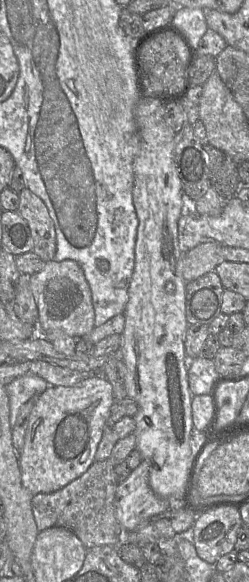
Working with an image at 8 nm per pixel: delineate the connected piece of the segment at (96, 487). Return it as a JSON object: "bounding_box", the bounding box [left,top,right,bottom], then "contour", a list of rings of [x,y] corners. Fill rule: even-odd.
{"bounding_box":[32,460,124,550],"contour":[[[111,460],[95,461],[79,478],[52,493],[38,493],[32,498],[32,511],[38,531],[64,527],[81,540],[88,550],[97,546],[117,547],[124,541],[124,530],[115,515],[115,494],[118,483]]]}

